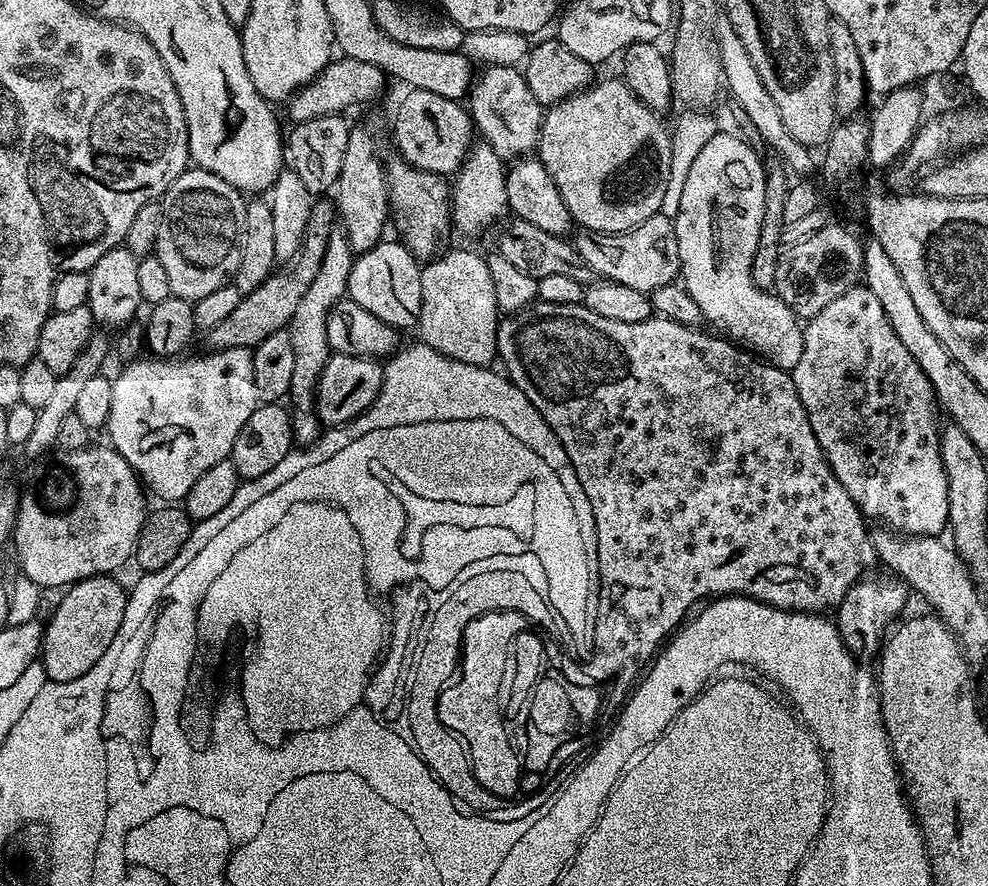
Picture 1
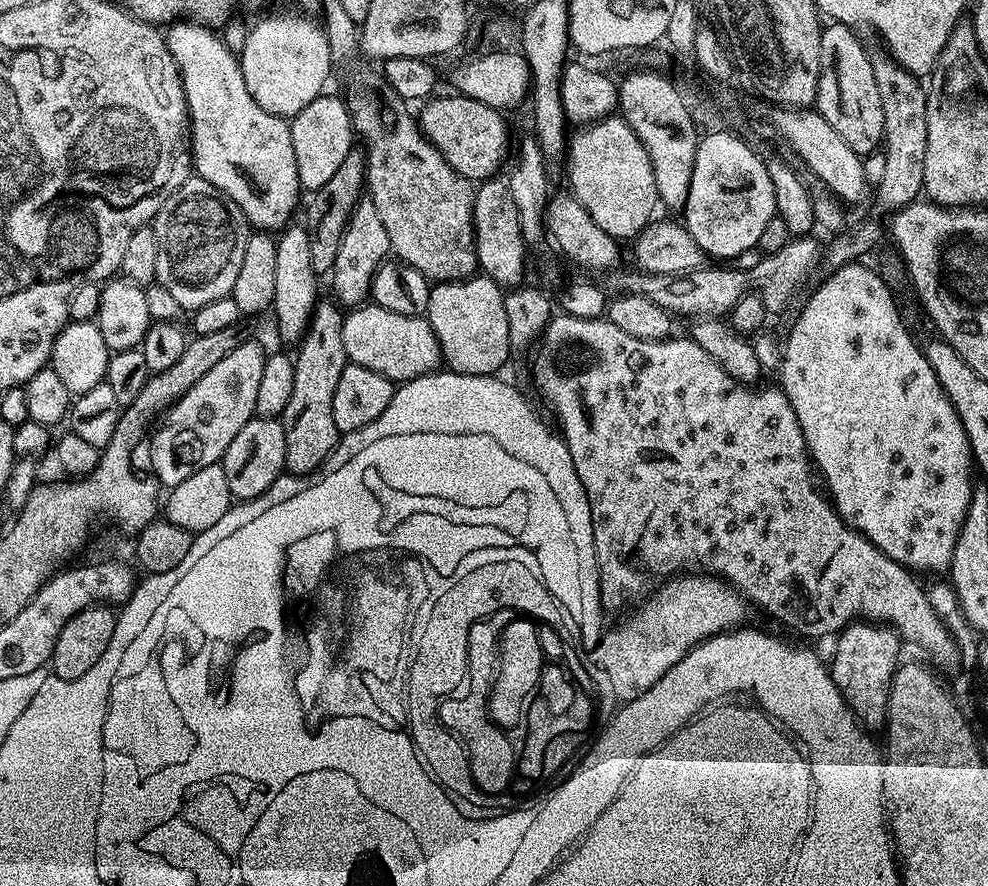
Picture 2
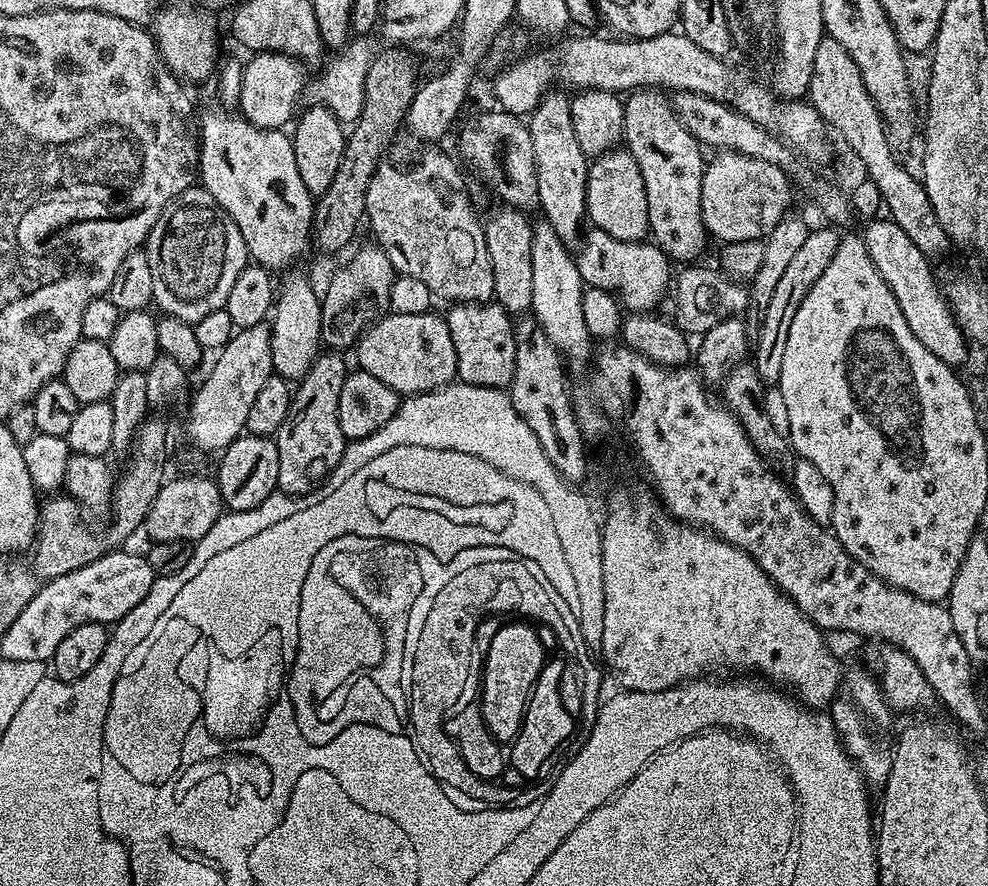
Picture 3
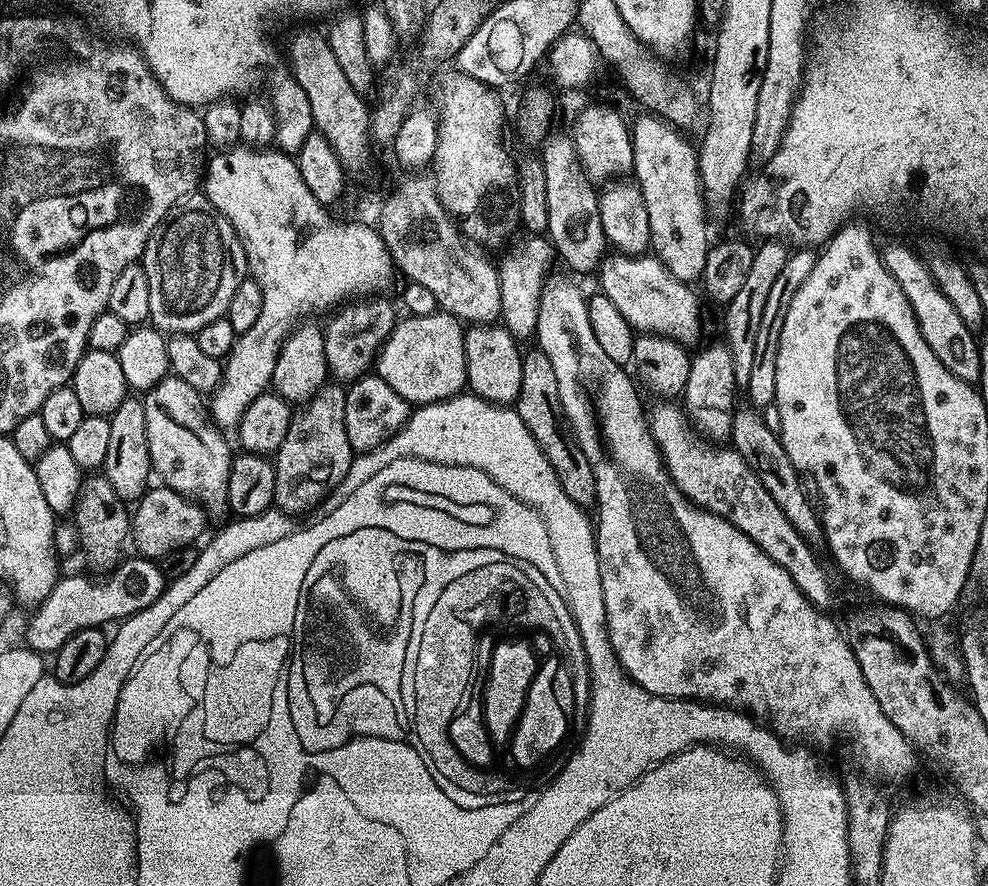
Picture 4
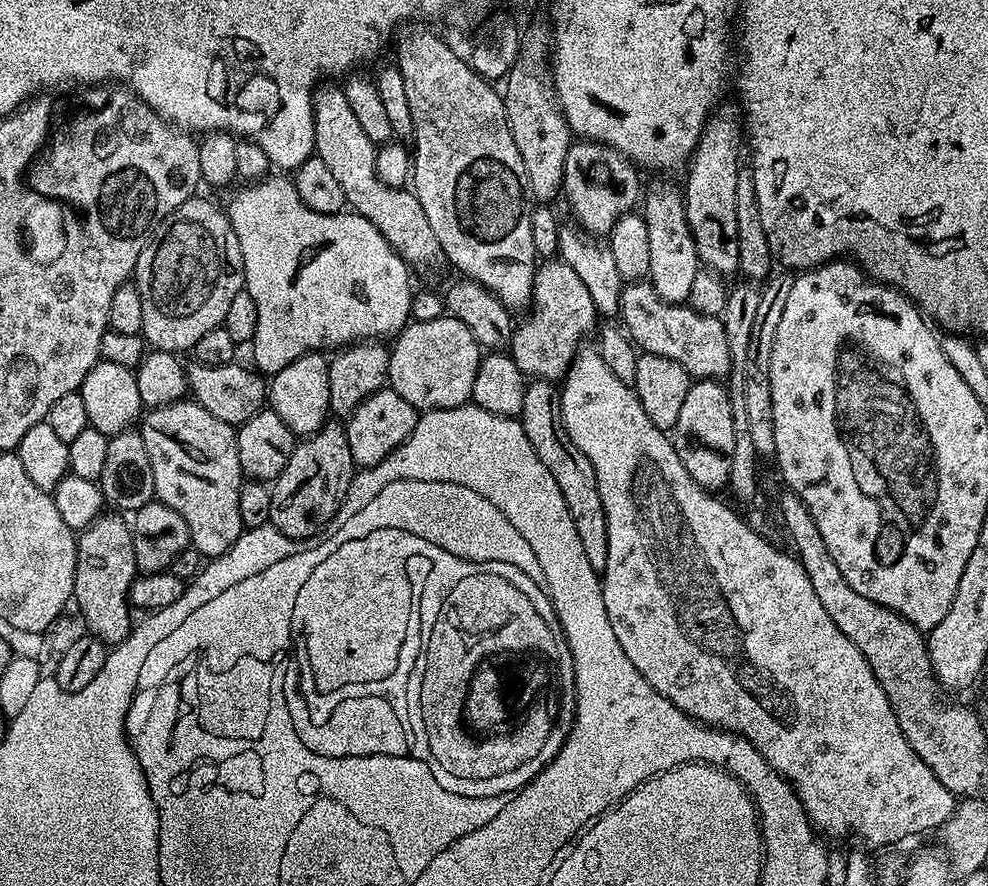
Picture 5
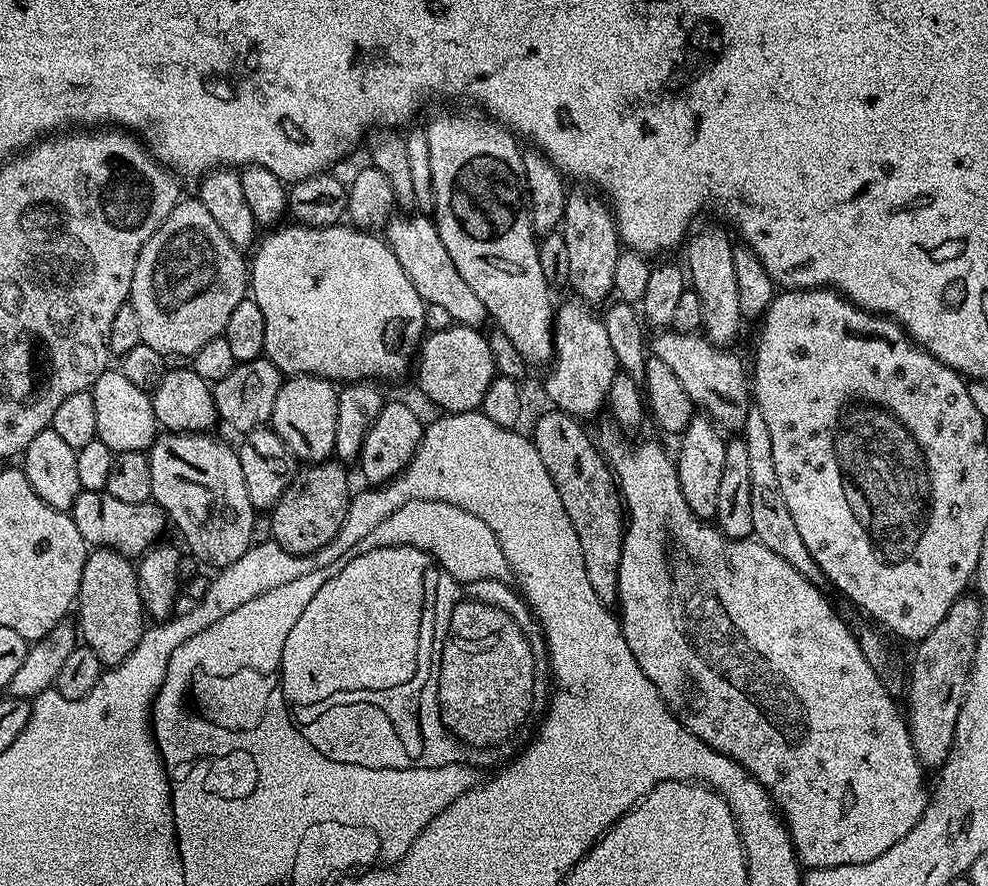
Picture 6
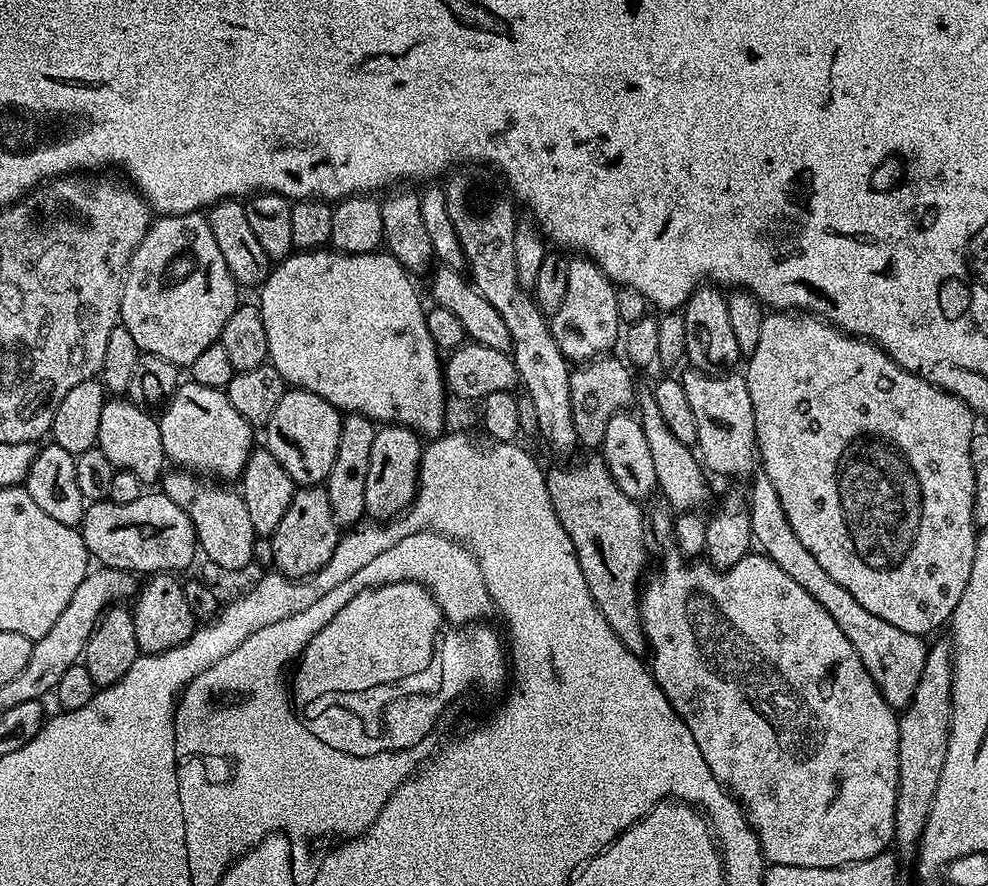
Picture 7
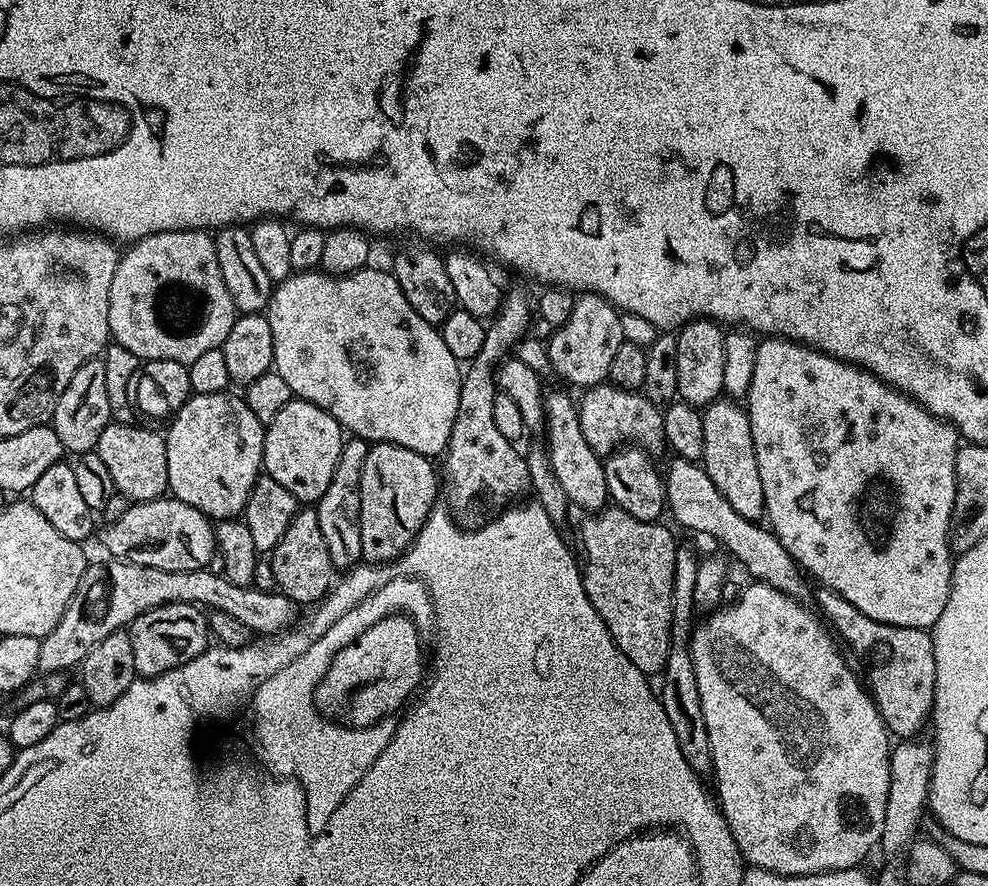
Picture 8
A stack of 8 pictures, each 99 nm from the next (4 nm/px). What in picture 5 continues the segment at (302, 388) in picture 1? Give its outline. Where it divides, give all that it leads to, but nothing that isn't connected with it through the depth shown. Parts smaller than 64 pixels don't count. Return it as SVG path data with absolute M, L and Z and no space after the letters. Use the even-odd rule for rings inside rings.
M336 418L325 420L313 436L303 437L295 445L285 468L271 485L269 518L272 527L297 542L307 541L304 540L307 536L315 537L336 519L336 512L342 506L357 471L358 466L350 454L347 427Z

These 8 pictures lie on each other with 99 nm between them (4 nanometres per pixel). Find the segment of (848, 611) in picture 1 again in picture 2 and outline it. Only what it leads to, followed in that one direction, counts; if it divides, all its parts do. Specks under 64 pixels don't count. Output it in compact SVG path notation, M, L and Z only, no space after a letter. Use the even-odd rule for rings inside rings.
M853 622L847 624L845 628L835 637L836 649L832 652L830 659L830 671L842 698L850 706L852 713L865 729L883 729L888 719L888 699L890 698L890 686L896 673L898 665L901 663L900 648L902 641L891 628L883 624L871 622Z

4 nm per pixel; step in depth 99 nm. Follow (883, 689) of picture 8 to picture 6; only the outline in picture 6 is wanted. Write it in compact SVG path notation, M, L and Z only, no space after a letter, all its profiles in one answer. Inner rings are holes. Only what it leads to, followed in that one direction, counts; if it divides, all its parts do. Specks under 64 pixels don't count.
M755 406L749 407L746 422L742 429L742 438L746 442L746 451L750 454L750 510L752 511L754 530L752 536L766 550L774 550L798 574L802 574L812 584L820 586L825 583L824 572L814 562L810 550L806 550L806 542L798 534L798 526L794 526L794 518L790 518L790 510L782 499L782 486L778 486L778 474L774 470L774 449L770 443L770 430L766 421Z

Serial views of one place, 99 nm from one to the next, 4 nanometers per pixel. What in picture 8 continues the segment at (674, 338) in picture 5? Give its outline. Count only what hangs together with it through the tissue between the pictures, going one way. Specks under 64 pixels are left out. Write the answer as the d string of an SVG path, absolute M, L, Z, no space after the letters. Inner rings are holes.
M721 398L702 412L702 431L706 434L702 467L710 474L710 482L718 486L722 498L742 514L742 518L759 521L764 516L762 477L758 474L758 458L754 458L754 438L750 434L750 418L737 401Z

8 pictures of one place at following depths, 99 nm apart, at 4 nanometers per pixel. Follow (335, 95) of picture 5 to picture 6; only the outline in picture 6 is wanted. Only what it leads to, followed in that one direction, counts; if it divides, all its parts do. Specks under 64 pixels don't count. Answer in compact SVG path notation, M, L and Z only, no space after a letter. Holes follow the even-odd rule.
M396 214L389 219L386 225L386 233L388 232L386 243L394 258L398 258L398 266L406 270L406 278L410 278L414 290L418 290L425 305L433 304L445 308L453 324L461 324L477 330L483 329L489 319L486 306L482 306L478 294L474 294L474 290L470 290L470 285L463 280L462 274L458 274L446 246L442 246L442 238L435 223L424 214L400 215L404 216Z

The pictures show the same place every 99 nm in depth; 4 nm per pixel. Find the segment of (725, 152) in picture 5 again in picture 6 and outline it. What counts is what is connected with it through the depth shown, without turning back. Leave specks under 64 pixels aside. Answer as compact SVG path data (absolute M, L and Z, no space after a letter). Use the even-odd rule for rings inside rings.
M704 224L687 237L686 272L690 277L691 291L696 292L702 302L702 334L711 344L732 346L740 332L740 324L742 325L738 306L738 281L734 278L734 244L733 241L728 241L729 229L716 224Z

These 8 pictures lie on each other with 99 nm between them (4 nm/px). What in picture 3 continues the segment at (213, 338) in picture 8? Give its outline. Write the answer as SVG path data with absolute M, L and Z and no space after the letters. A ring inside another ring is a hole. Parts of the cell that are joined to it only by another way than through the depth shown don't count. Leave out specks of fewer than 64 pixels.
M202 186L187 188L181 196L176 196L167 204L150 230L146 251L150 258L150 274L154 277L152 299L155 307L160 307L163 315L185 320L190 325L224 306L230 286L234 286L238 274L242 274L250 262L242 230L238 230L234 218L230 218L230 214L226 214L226 210L222 210L222 206L218 206L215 198Z

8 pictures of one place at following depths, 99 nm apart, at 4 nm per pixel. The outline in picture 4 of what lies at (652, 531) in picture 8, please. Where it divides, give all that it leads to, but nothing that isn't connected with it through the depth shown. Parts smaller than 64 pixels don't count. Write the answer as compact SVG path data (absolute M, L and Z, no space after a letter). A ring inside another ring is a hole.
M539 350L525 351L523 357L522 390L516 399L515 410L522 418L524 425L530 430L534 442L538 442L544 457L550 462L558 482L562 486L562 490L566 490L570 502L574 502L579 508L591 509L596 503L594 470L590 466L586 454L582 454L582 450L566 431L562 402L558 398L558 377L554 375L554 366L550 362L550 358L546 358L546 354Z

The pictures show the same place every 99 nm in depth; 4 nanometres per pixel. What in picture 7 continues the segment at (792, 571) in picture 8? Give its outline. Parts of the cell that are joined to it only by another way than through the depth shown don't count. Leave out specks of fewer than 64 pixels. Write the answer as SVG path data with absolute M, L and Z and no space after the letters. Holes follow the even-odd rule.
M646 386L641 392L639 389L635 393L634 408L638 413L642 430L646 430L646 443L648 443L650 455L654 462L656 487L659 493L662 496L664 494L665 498L668 499L669 506L667 505L667 507L669 509L676 508L677 513L699 509L701 507L699 504L704 504L708 500L707 478L709 479L709 477L706 475L697 453L689 445L678 442L678 437L667 428L662 413L658 411L658 402L654 402L651 387Z

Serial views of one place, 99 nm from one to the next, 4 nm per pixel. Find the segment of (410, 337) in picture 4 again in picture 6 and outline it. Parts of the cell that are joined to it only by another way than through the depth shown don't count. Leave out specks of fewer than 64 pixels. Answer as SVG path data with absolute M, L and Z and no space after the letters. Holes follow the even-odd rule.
M453 324L446 330L428 332L418 349L414 372L415 368L421 394L433 400L444 414L477 411L482 398L486 398L486 390L490 390L490 382L498 375L496 359L494 354L490 354L487 335L461 324Z

